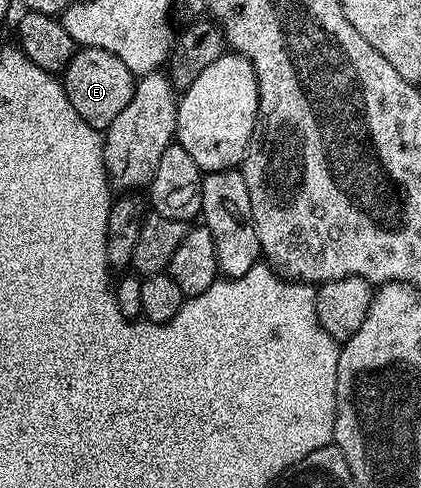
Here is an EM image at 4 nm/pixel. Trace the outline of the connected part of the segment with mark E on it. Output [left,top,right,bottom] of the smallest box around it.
[63,47,135,130]

